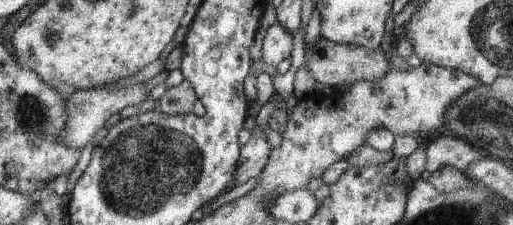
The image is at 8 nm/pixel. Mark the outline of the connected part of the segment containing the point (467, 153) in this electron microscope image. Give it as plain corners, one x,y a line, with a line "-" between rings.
452,135
436,138
425,150
425,169
431,173
444,166
451,166
465,175
468,168
478,158
482,158
474,146
470,146
468,142

